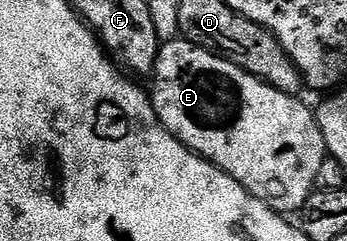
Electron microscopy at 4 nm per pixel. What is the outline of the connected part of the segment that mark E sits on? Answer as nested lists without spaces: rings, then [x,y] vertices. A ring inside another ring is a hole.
[[[183,37],[169,39],[161,46],[150,82],[150,98],[164,128],[191,151],[234,177],[255,199],[275,211],[296,213],[311,197],[326,152],[315,110],[308,108],[303,98],[266,85],[223,55],[196,47]]]

